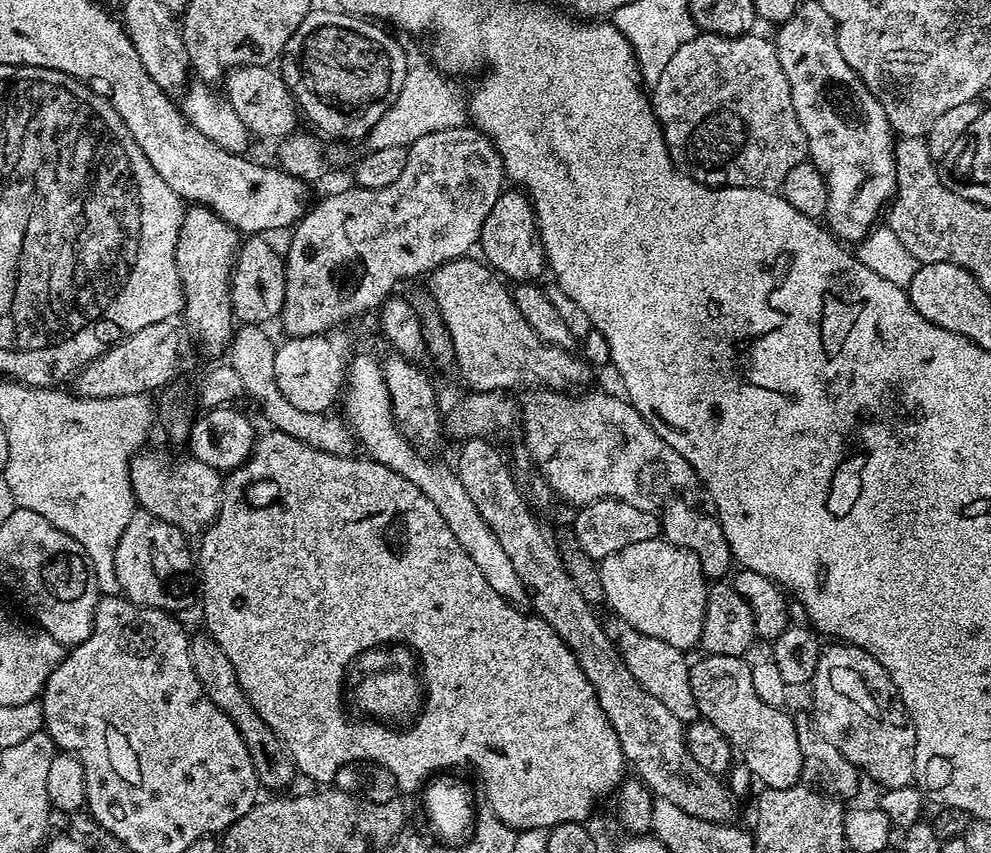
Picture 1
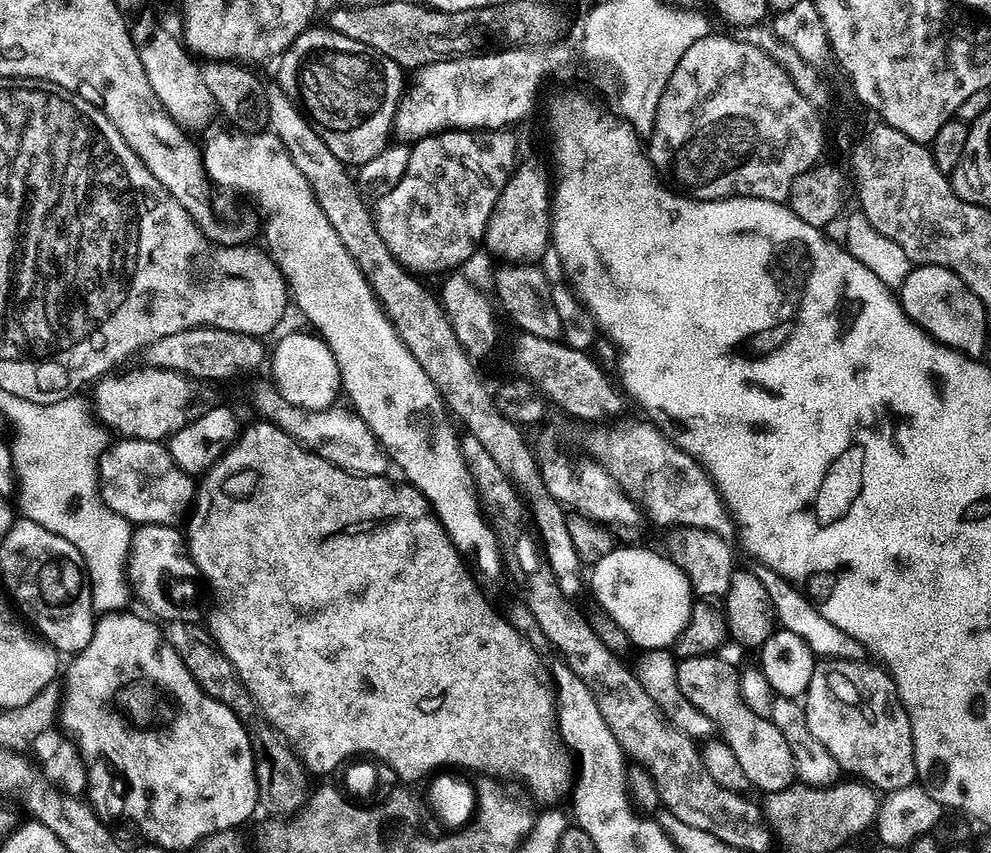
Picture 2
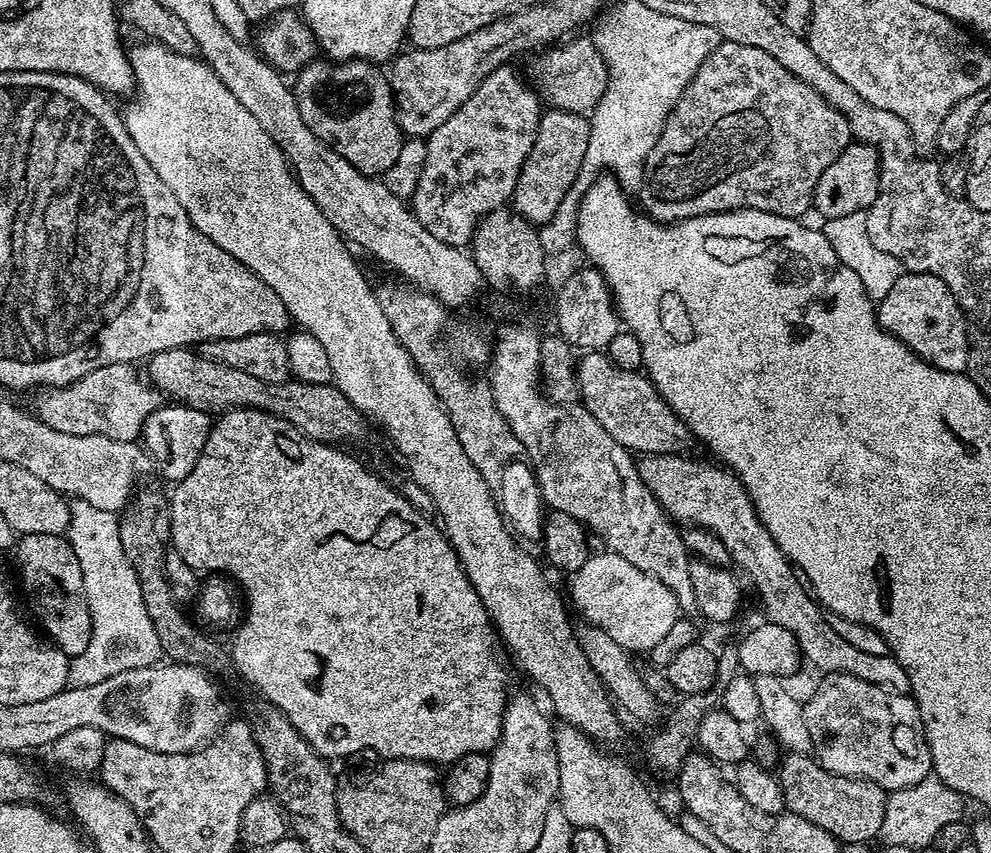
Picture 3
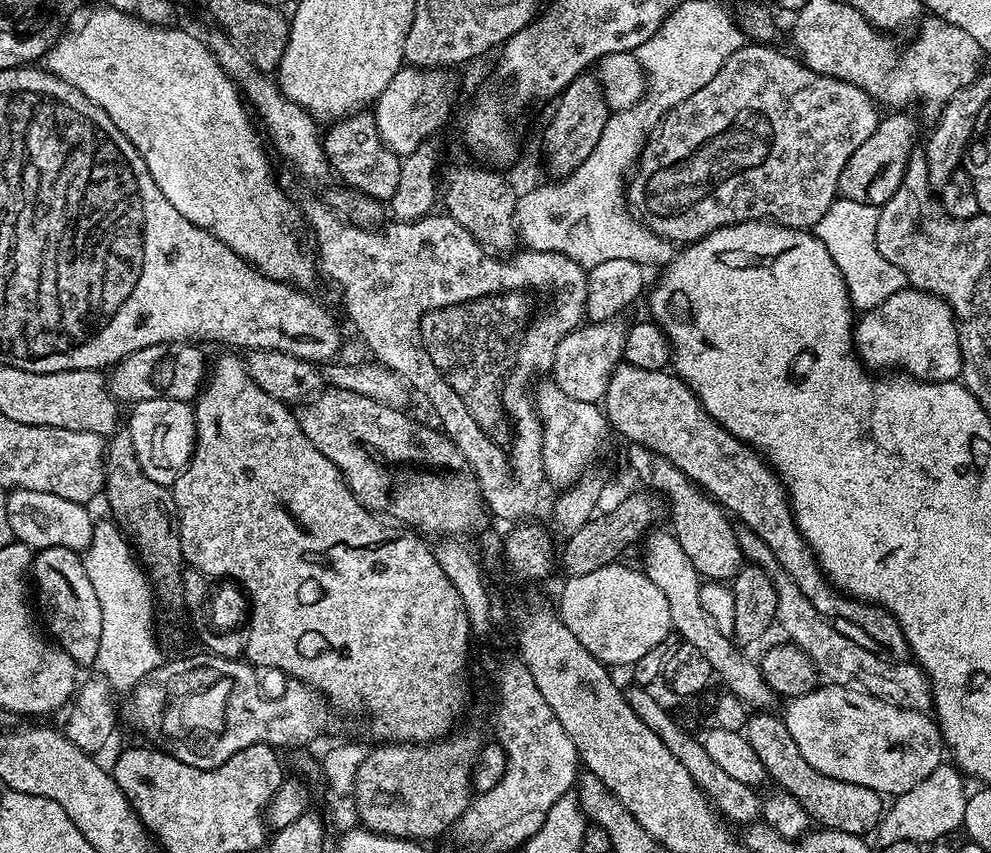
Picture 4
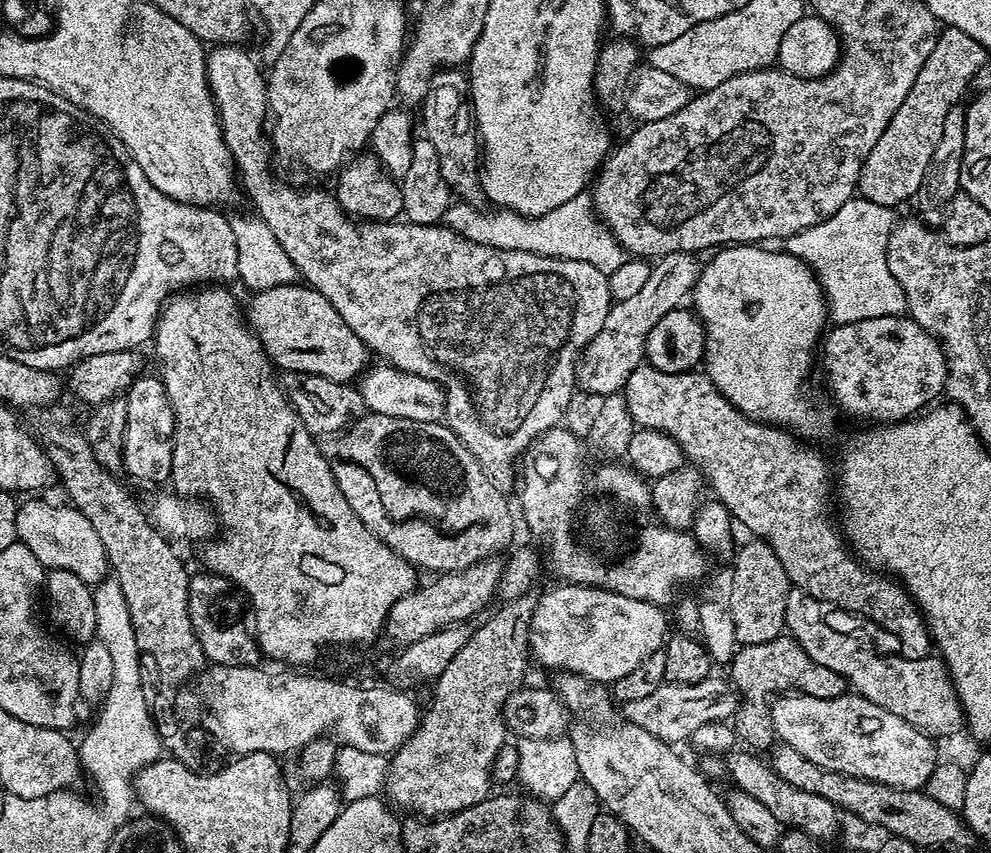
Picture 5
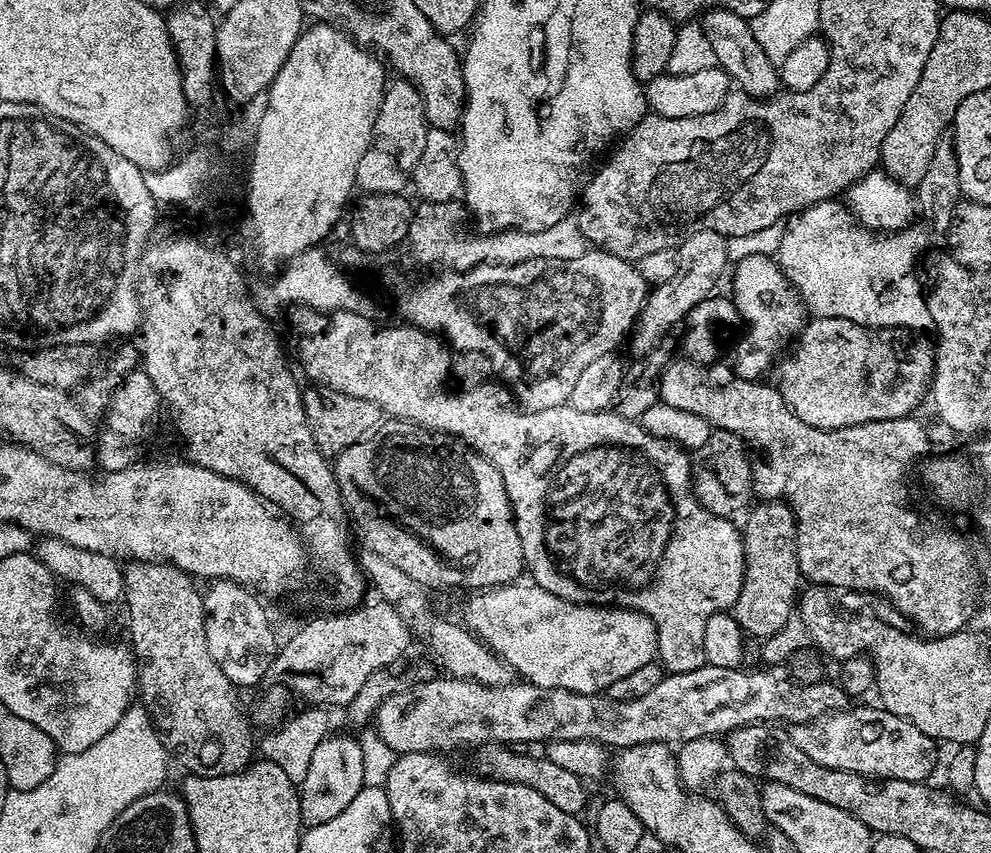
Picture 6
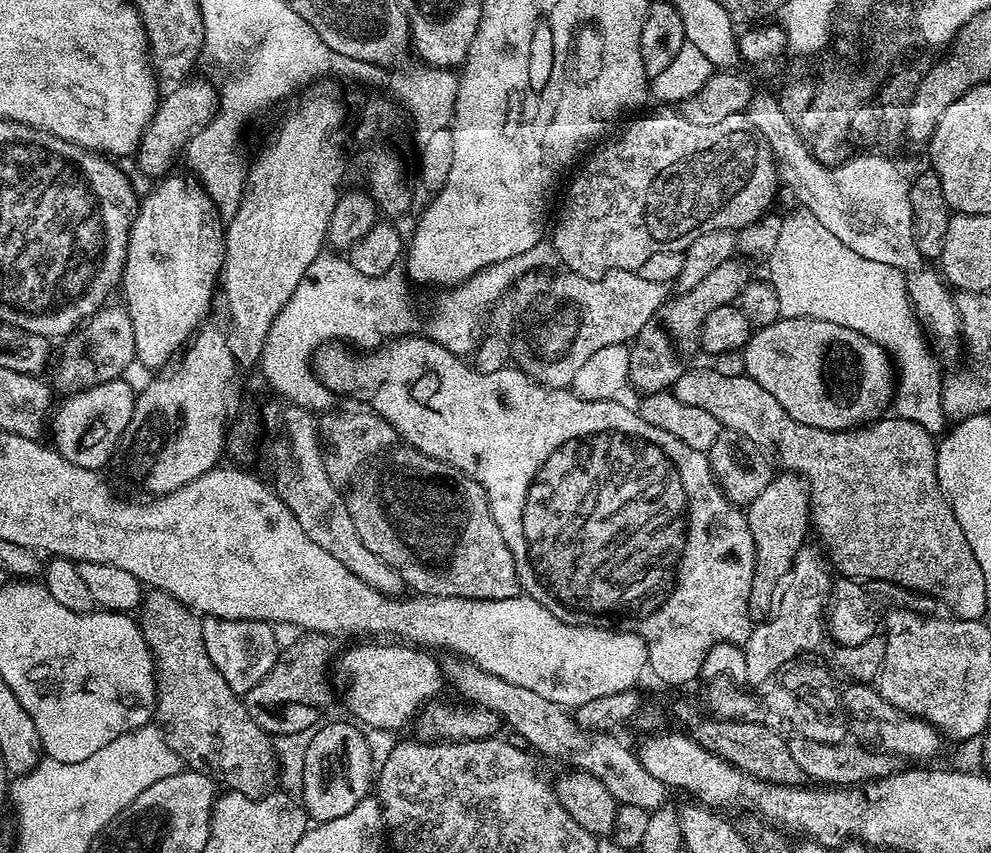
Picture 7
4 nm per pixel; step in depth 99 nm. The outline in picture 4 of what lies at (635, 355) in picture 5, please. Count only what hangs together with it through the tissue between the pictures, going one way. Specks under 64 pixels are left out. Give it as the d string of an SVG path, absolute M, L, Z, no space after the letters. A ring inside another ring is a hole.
M619 319L600 320L585 323L573 330L570 342L558 350L550 373L551 383L558 390L562 390L562 394L570 394L570 398L578 398L578 402L595 404L603 401L612 371L620 367L624 359L629 329L620 323Z

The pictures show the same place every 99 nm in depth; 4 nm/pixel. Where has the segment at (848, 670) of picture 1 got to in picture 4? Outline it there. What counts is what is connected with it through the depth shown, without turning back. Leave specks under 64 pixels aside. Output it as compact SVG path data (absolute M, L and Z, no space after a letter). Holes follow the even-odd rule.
M831 682L823 686L817 686L812 692L801 696L792 696L788 709L782 712L786 730L790 730L790 738L798 742L802 758L806 758L806 762L810 762L814 770L830 778L854 782L854 786L866 786L885 797L895 798L912 790L945 759L946 745L935 719L928 712L899 708L897 704L879 700L858 688L847 688Z

